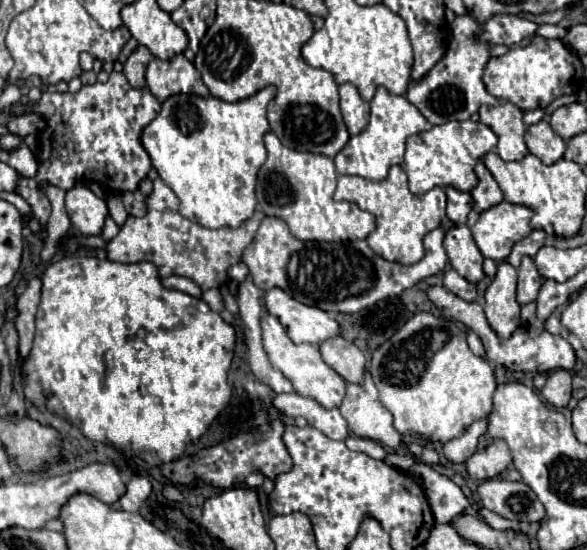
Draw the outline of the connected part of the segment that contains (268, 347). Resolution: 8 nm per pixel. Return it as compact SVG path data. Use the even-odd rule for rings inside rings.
M264 314L262 318L262 336L264 336L264 350L272 362L272 366L276 370L280 370L294 386L296 394L312 398L316 402L320 402L324 408L338 408L344 400L346 394L346 380L336 374L320 356L318 346L310 346L310 344L294 344L288 336L286 330L282 328L282 324L278 322L278 318Z

